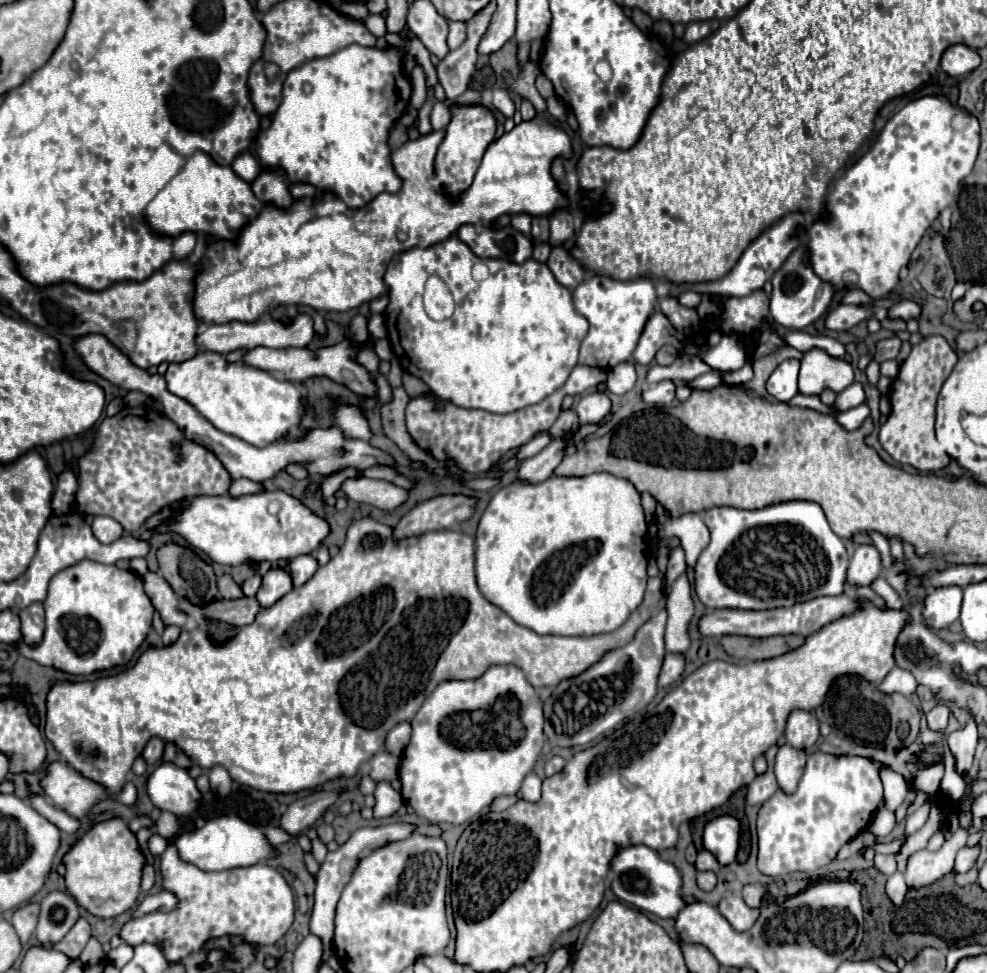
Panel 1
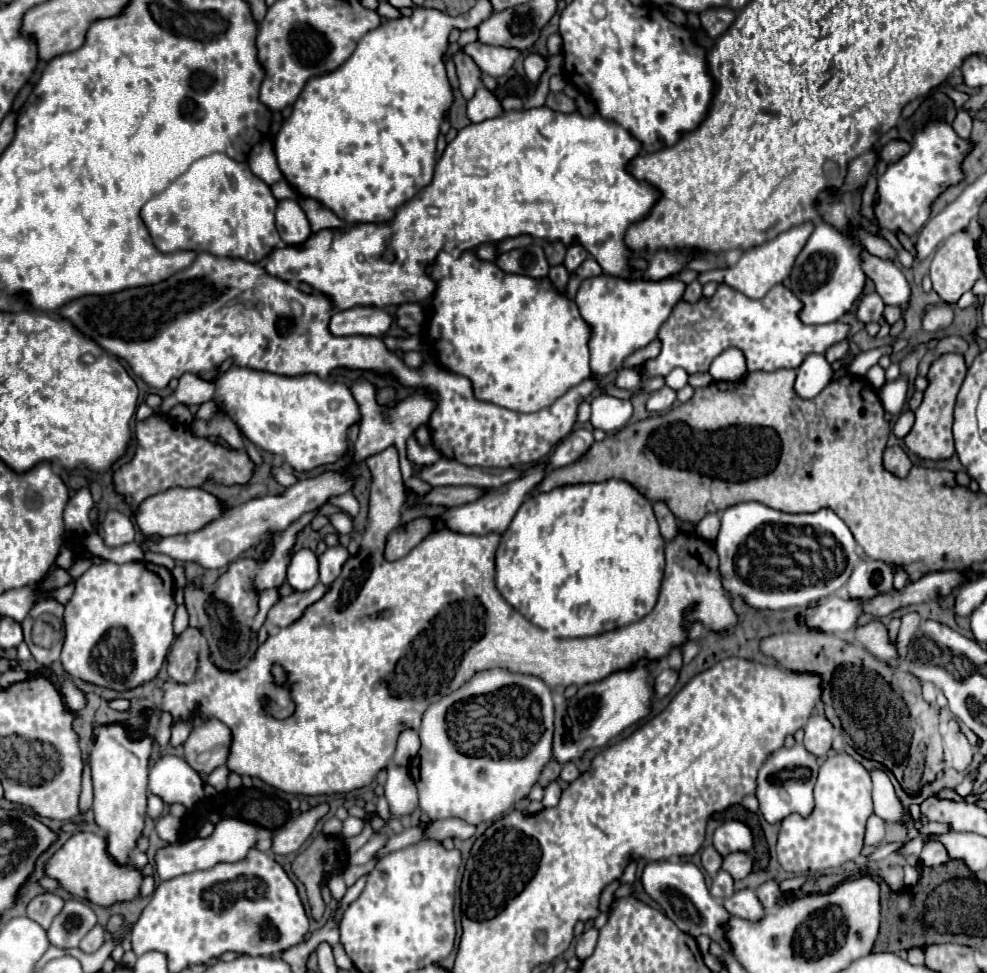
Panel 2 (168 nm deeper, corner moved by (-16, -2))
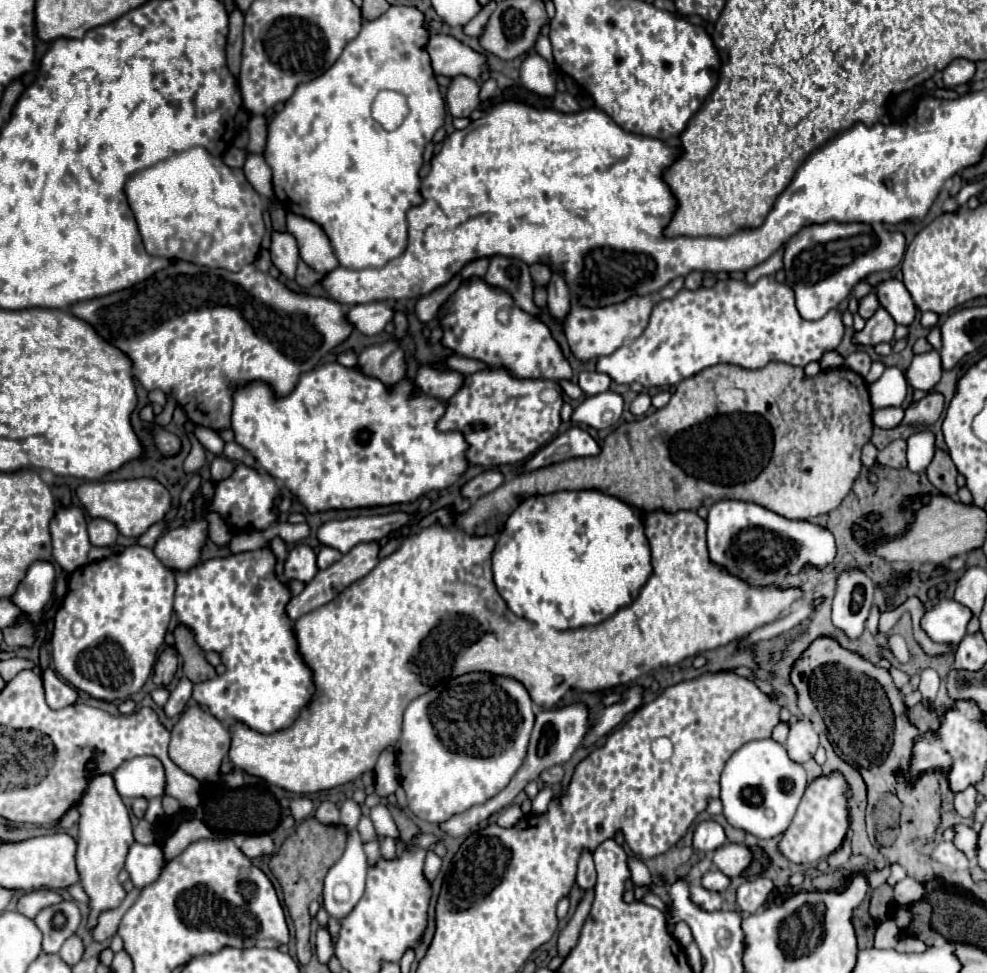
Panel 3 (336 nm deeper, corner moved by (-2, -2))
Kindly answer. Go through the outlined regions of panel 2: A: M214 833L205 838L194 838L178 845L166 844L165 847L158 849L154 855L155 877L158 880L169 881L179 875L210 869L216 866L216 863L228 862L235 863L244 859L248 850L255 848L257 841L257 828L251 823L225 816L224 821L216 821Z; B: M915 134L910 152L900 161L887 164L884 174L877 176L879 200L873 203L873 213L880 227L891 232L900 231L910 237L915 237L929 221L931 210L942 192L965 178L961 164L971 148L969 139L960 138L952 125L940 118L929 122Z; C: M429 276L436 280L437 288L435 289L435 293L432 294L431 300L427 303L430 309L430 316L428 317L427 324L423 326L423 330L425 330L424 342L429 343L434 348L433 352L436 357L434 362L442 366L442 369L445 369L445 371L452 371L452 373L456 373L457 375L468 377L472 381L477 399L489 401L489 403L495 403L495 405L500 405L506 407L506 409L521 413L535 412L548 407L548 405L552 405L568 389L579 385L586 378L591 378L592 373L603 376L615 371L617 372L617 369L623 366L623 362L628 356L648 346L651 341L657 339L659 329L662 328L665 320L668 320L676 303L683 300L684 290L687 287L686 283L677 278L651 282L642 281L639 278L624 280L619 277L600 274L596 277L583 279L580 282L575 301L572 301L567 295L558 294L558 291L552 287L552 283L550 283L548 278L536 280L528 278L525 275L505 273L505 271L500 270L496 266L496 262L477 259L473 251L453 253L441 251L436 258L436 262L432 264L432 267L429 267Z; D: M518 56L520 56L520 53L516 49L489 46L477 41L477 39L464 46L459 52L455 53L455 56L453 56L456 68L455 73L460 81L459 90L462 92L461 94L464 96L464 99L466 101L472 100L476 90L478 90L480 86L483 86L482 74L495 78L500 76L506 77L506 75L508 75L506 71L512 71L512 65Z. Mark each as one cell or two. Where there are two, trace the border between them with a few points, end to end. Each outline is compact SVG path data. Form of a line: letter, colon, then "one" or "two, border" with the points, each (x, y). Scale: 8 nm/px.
A: one
B: one
C: two, border (575, 301), (579, 315), (590, 331), (587, 346), (589, 350), (588, 364), (592, 372)
D: two, border (462, 49), (472, 61), (482, 73)

